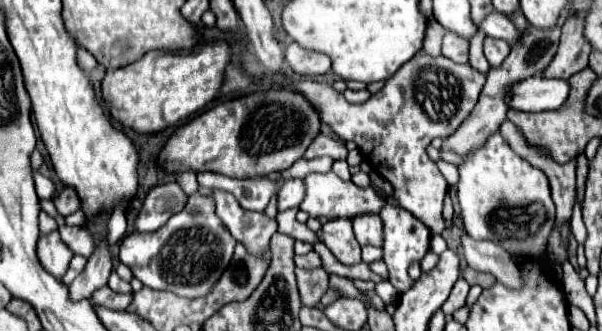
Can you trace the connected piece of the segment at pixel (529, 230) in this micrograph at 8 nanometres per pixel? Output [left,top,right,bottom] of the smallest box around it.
[457,134,555,256]

